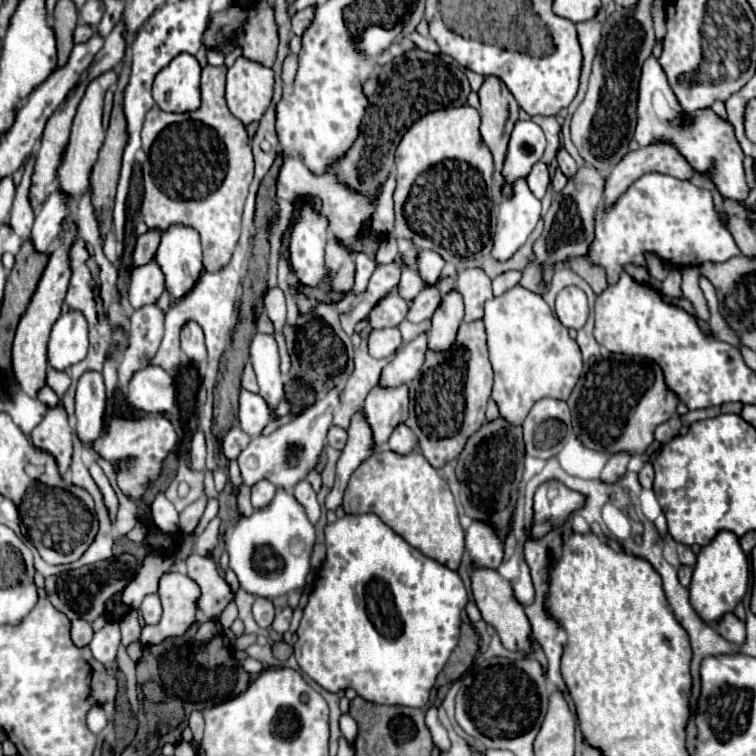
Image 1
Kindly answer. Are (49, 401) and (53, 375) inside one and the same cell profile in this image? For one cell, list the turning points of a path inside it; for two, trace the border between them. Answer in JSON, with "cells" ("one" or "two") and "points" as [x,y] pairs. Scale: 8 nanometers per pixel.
{"cells":"two","points":[[47,385],[50,386],[50,388],[52,388],[52,390],[54,390],[54,392],[56,392],[56,394],[58,394],[59,397],[61,397]]}

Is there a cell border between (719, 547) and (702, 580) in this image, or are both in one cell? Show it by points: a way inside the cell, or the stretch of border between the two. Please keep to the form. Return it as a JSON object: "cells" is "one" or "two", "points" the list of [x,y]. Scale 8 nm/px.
{"cells":"one","points":[[705,563]]}

